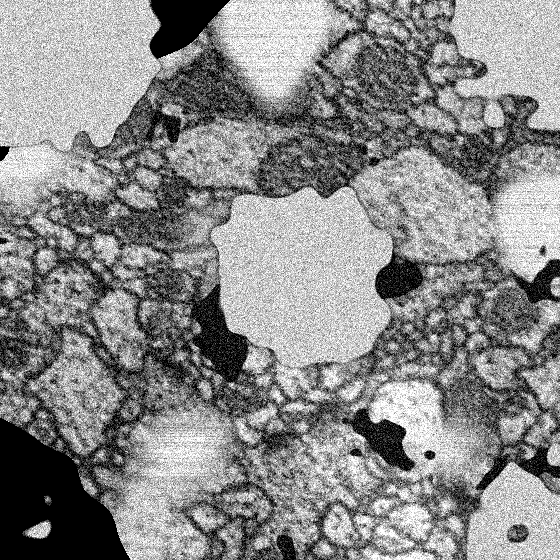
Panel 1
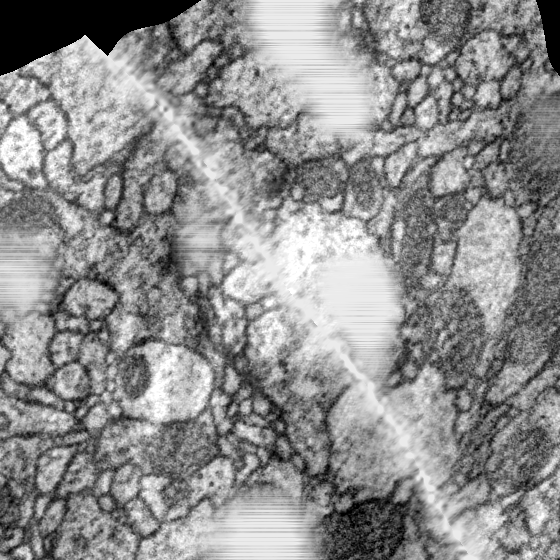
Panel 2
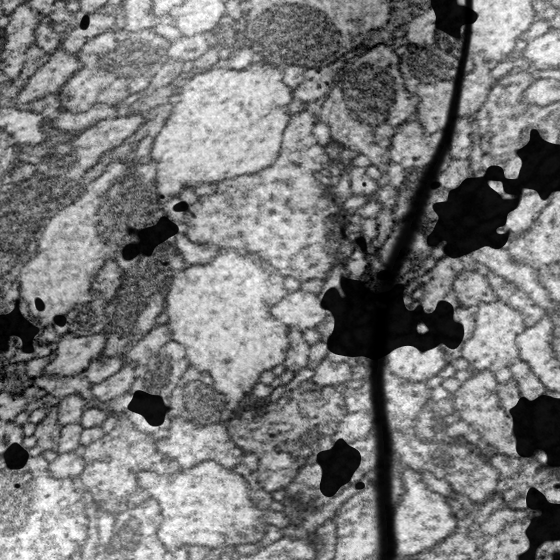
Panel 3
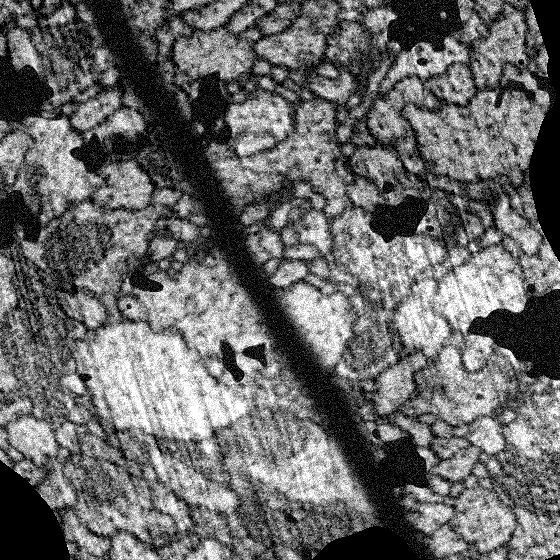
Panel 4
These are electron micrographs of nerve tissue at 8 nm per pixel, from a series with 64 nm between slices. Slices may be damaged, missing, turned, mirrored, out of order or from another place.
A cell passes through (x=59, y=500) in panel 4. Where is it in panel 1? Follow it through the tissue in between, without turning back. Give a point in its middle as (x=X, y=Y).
(x=442, y=51)

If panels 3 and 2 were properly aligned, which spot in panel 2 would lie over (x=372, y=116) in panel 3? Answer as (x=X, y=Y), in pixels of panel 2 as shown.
(x=258, y=490)

